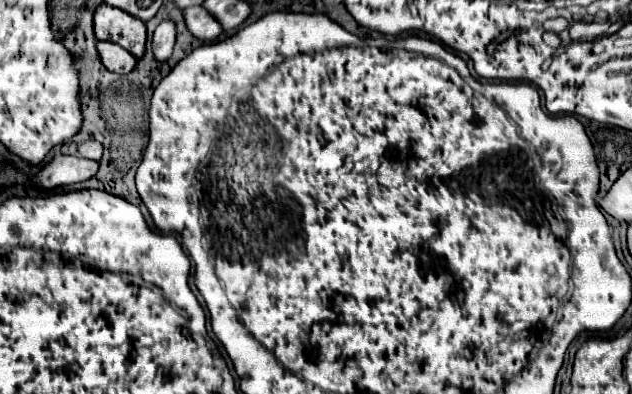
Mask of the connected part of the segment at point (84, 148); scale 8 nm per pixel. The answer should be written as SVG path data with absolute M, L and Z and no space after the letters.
M83 141L83 143L79 143L77 151L79 151L79 155L85 157L85 159L99 161L99 159L101 159L101 153L103 153L103 147L101 147L101 143L97 143L97 141Z

